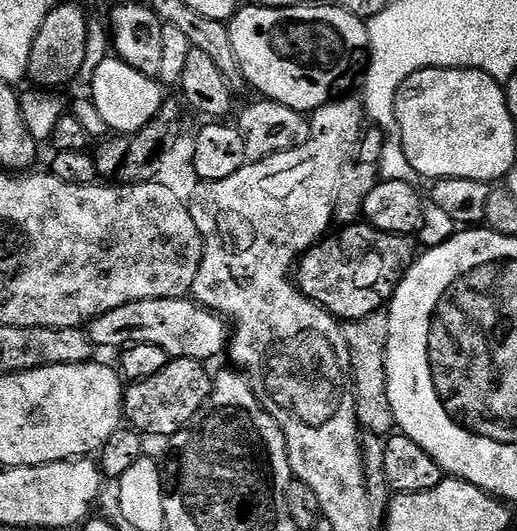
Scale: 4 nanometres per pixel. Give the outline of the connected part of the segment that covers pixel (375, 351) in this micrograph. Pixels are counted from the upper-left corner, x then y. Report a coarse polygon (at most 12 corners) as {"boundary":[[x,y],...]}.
{"boundary":[[389,311],[346,321],[357,425],[389,436]]}

